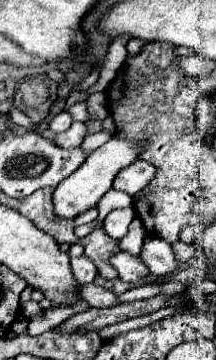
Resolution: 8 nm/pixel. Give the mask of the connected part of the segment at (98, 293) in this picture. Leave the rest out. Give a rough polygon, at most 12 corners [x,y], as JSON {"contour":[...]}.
{"contour":[[95,283],[83,285],[79,295],[91,307],[113,307],[119,297]]}

